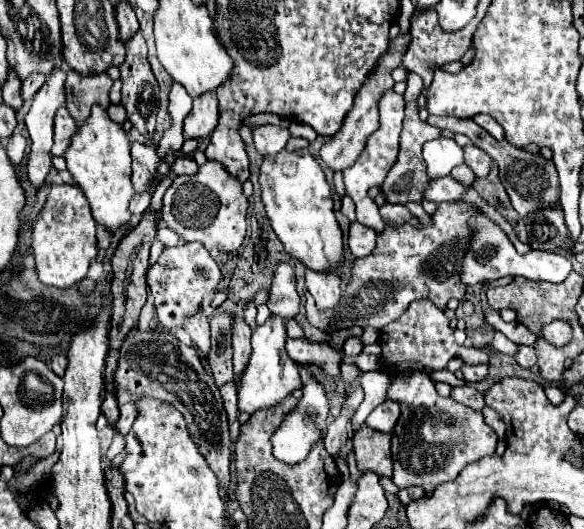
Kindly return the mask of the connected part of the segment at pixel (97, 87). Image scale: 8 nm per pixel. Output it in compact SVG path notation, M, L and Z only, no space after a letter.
M73 69L67 71L67 79L65 79L65 99L67 99L67 109L71 113L71 117L77 121L77 125L81 125L89 113L91 107L97 103L101 107L109 105L109 89L111 89L113 81L107 73L101 75L81 75Z

